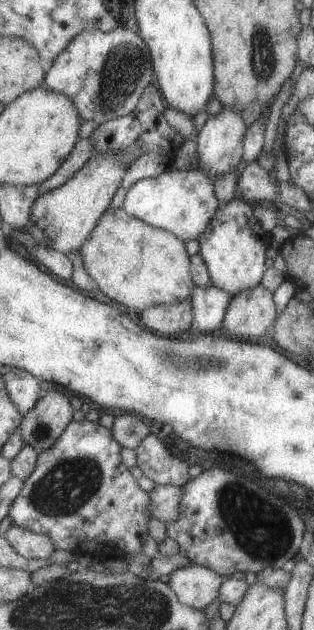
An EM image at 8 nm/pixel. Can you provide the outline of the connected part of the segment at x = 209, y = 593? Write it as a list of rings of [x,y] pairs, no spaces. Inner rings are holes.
[[[194,563],[178,568],[170,574],[168,585],[184,606],[194,610],[204,610],[208,605],[219,600],[223,578],[212,568]]]

